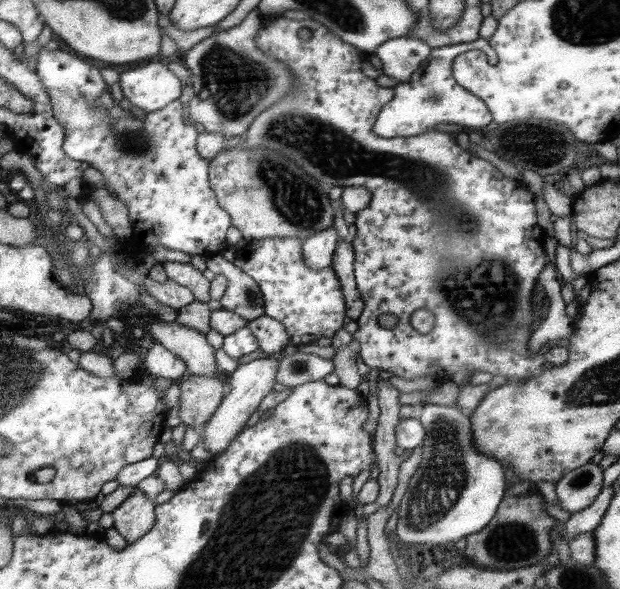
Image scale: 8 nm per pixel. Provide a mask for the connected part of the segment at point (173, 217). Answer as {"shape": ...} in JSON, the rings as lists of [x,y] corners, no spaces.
{"shape":[[[43,46],[39,53],[34,71],[49,93],[53,115],[65,127],[66,136],[62,145],[65,156],[75,161],[85,161],[90,167],[101,171],[110,189],[117,194],[116,199],[125,203],[133,230],[133,236],[127,243],[143,242],[149,249],[165,246],[202,256],[203,253],[219,253],[230,247],[225,241],[225,233],[231,227],[232,217],[219,205],[210,183],[209,160],[196,149],[200,127],[185,120],[182,103],[179,100],[169,103],[164,109],[147,114],[145,120],[139,120],[126,105],[117,104],[111,97],[97,67],[60,49],[49,53]]]}

